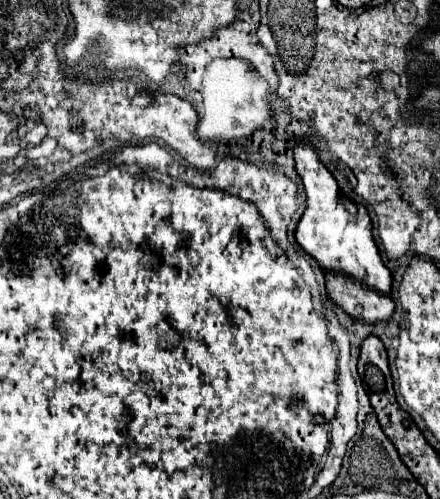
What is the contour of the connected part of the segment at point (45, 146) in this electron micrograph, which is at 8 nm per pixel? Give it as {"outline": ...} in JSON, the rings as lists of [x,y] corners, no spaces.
{"outline":[[[45,136],[41,144],[37,144],[37,146],[29,144],[19,154],[27,154],[29,158],[35,158],[37,160],[37,158],[47,158],[53,152],[53,148],[55,148],[55,142],[53,140],[47,140],[47,136]]]}

